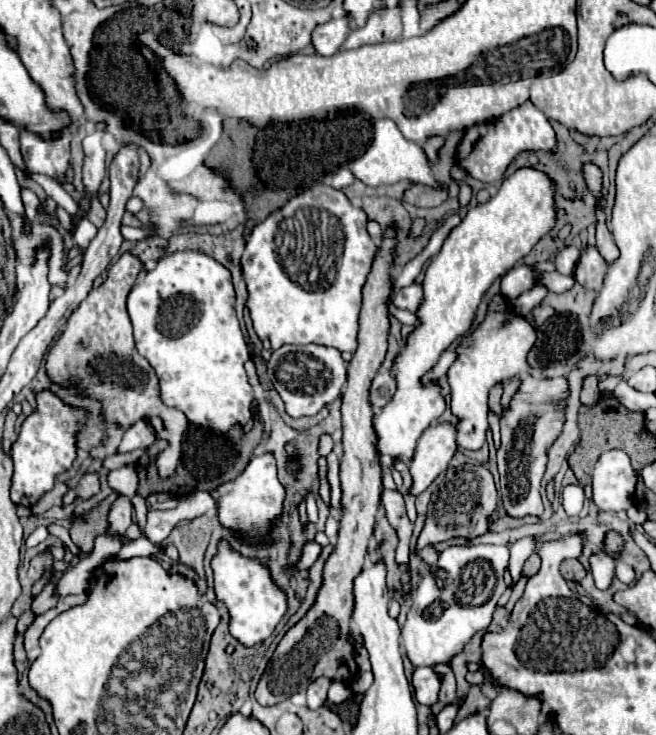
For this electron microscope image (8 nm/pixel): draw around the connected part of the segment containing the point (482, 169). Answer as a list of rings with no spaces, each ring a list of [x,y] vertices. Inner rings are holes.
[[[526,101],[522,107],[516,107],[514,111],[508,111],[506,115],[478,123],[474,127],[468,127],[464,131],[464,137],[456,151],[456,163],[470,175],[472,179],[478,179],[482,183],[494,183],[504,177],[508,165],[514,161],[514,157],[522,151],[550,151],[556,145],[554,129],[546,115],[538,111],[530,101]]]

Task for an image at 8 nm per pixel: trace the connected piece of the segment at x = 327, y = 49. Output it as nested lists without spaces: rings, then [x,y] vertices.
[[[344,15],[342,19],[332,19],[328,23],[324,23],[322,27],[312,31],[312,47],[316,55],[334,55],[338,51],[338,47],[344,43],[346,35],[350,33],[352,25],[350,19]]]

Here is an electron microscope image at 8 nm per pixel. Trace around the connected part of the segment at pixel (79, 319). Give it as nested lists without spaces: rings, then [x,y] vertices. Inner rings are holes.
[[[130,251],[124,253],[110,267],[106,281],[98,289],[88,293],[88,297],[70,315],[58,341],[50,347],[46,357],[46,373],[52,383],[58,383],[64,389],[70,389],[76,383],[78,387],[84,389],[88,397],[98,399],[102,403],[102,419],[106,423],[108,423],[108,403],[112,407],[114,401],[118,401],[116,419],[120,421],[120,425],[128,425],[122,427],[124,431],[128,431],[130,425],[138,421],[150,423],[156,431],[156,437],[168,441],[168,447],[156,455],[156,465],[158,465],[158,475],[162,479],[170,479],[180,459],[180,445],[182,445],[182,435],[188,427],[188,419],[182,411],[166,407],[162,403],[158,377],[150,367],[150,363],[134,347],[132,325],[126,311],[126,297],[140,271],[142,271],[142,261]]]

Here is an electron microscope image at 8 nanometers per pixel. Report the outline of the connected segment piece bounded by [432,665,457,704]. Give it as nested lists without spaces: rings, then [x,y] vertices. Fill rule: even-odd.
[[[435,665],[432,669],[444,677],[438,695],[439,700],[446,704],[454,702],[457,697],[457,685],[452,669],[446,665]]]

